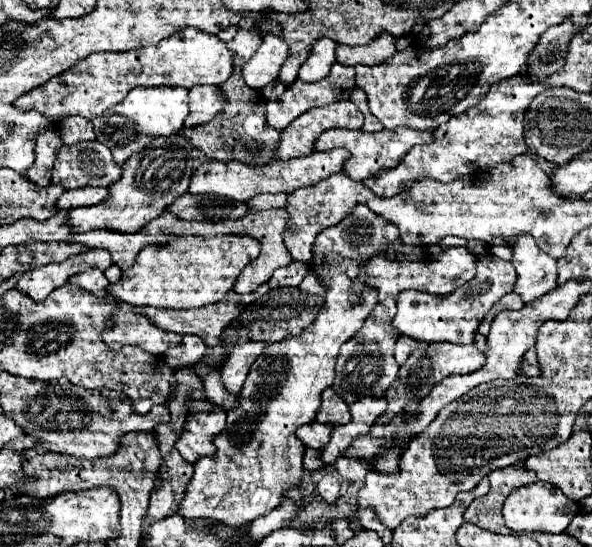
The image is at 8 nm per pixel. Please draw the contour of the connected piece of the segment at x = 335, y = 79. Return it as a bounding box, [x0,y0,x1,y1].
[267,63,355,131]

